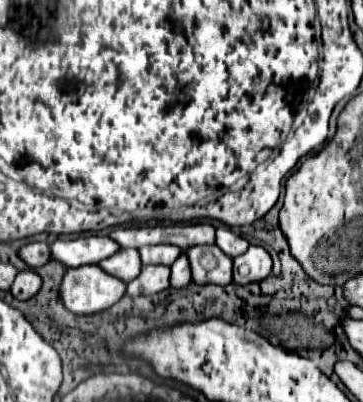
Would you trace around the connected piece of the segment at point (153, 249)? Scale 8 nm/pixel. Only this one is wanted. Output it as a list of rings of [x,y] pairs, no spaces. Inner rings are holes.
[[[148,244],[138,248],[142,264],[166,264],[170,266],[178,256],[180,256],[180,248],[174,248],[172,244]]]

